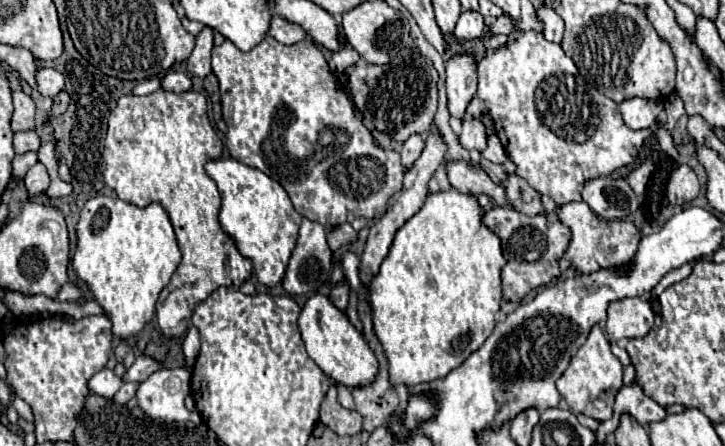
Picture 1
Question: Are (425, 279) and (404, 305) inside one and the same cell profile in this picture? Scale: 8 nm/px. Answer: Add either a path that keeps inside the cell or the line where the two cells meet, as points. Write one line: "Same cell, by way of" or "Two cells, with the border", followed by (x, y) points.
Same cell, by way of (406, 312), (401, 306)

